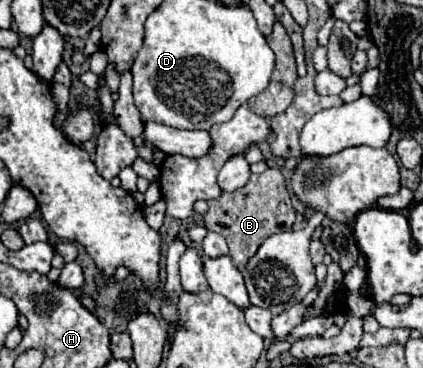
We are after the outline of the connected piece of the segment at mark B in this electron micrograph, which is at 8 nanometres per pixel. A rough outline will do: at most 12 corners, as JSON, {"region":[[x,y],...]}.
{"region":[[278,167],[208,201],[240,271],[296,211]]}

